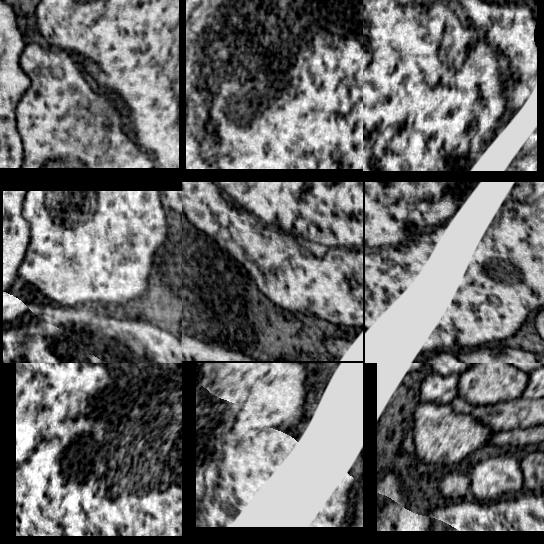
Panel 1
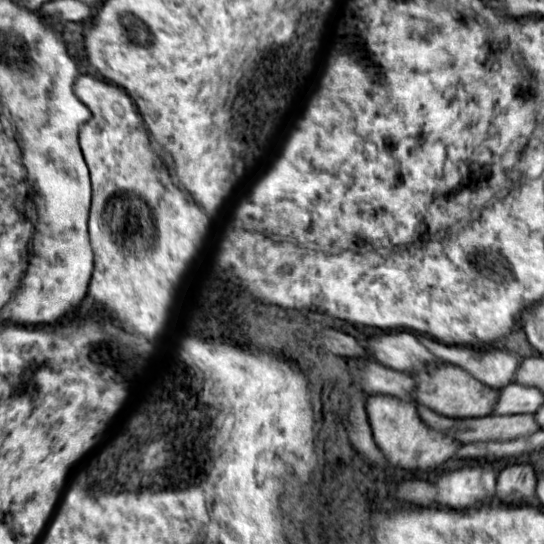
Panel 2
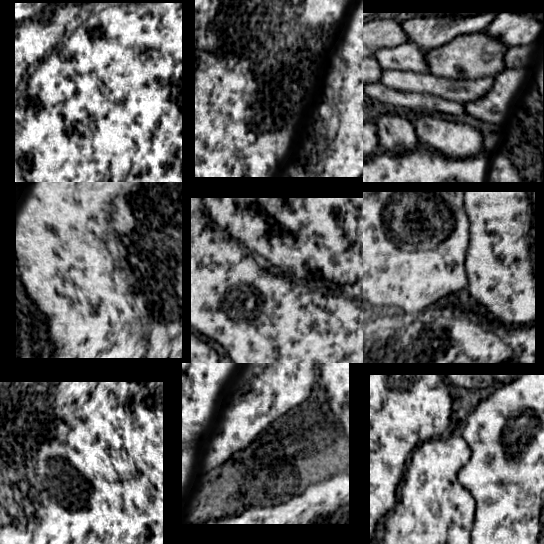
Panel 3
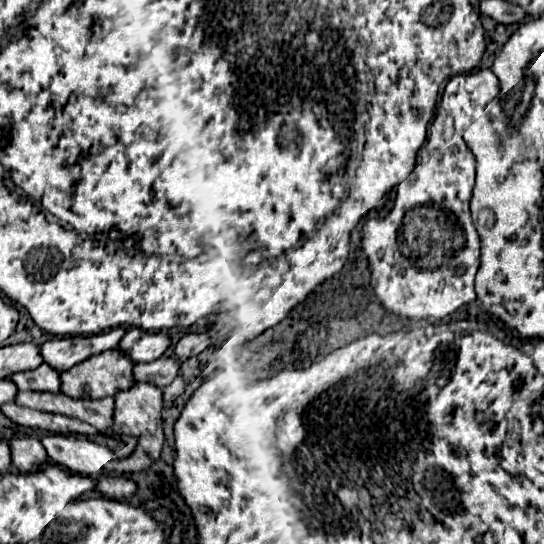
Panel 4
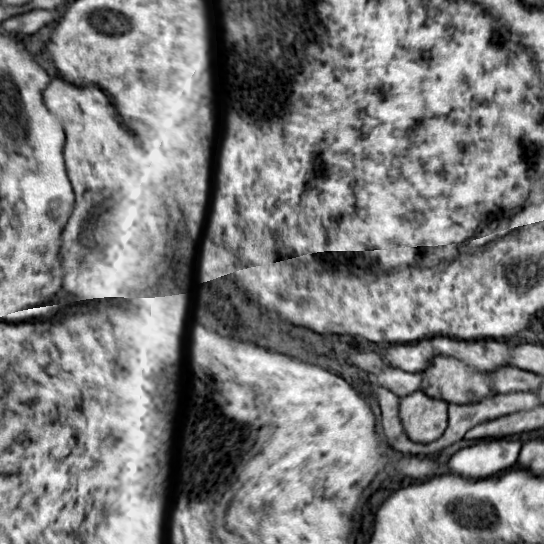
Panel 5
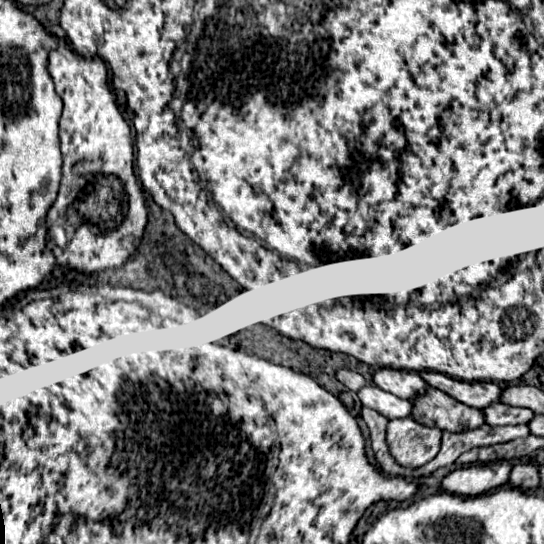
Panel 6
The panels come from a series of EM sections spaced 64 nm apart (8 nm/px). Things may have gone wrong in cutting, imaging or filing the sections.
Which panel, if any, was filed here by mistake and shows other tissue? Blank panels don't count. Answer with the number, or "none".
none

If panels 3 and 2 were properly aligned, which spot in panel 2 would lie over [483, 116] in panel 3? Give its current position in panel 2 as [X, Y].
[430, 459]

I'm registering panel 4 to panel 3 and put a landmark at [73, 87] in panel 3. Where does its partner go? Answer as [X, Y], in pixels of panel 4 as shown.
[52, 56]

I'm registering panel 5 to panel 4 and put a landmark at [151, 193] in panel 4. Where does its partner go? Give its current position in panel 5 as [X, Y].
[357, 207]

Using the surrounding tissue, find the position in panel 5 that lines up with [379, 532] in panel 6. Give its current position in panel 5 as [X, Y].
[393, 508]

